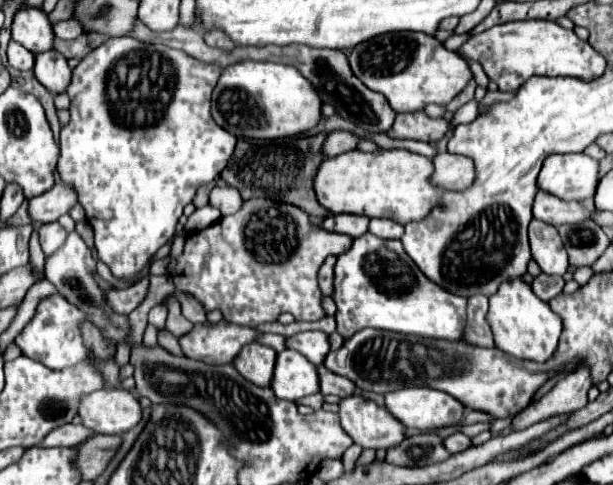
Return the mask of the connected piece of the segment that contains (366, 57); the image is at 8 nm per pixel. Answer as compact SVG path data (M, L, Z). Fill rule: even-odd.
M413 31L377 35L353 47L349 65L355 77L359 77L371 91L385 95L397 113L423 111L429 103L447 105L473 79L465 59L453 51L447 51L443 43L433 39L433 35Z

